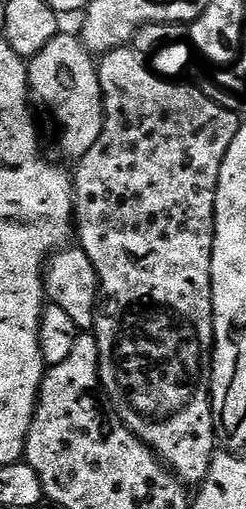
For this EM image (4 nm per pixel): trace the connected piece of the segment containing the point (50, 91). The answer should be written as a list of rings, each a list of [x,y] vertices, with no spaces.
[[[58,33],[54,39],[47,41],[35,58],[28,60],[29,69],[29,89],[34,100],[37,99],[53,114],[53,119],[57,122],[57,127],[61,132],[57,135],[57,147],[72,161],[81,160],[99,141],[99,133],[103,133],[105,124],[105,97],[101,93],[99,77],[97,76],[97,63],[94,56],[89,54],[89,50],[81,44],[80,38],[76,34],[65,35]]]

